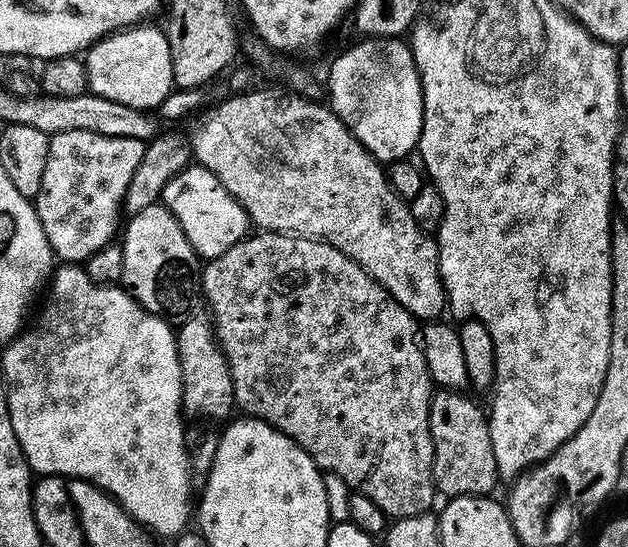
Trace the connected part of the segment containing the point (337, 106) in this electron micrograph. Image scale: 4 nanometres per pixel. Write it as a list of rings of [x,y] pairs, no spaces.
[[[363,37],[358,41],[332,61],[327,79],[325,75],[329,106],[374,159],[383,165],[395,163],[418,148],[423,128],[423,81],[410,46],[402,38]]]

